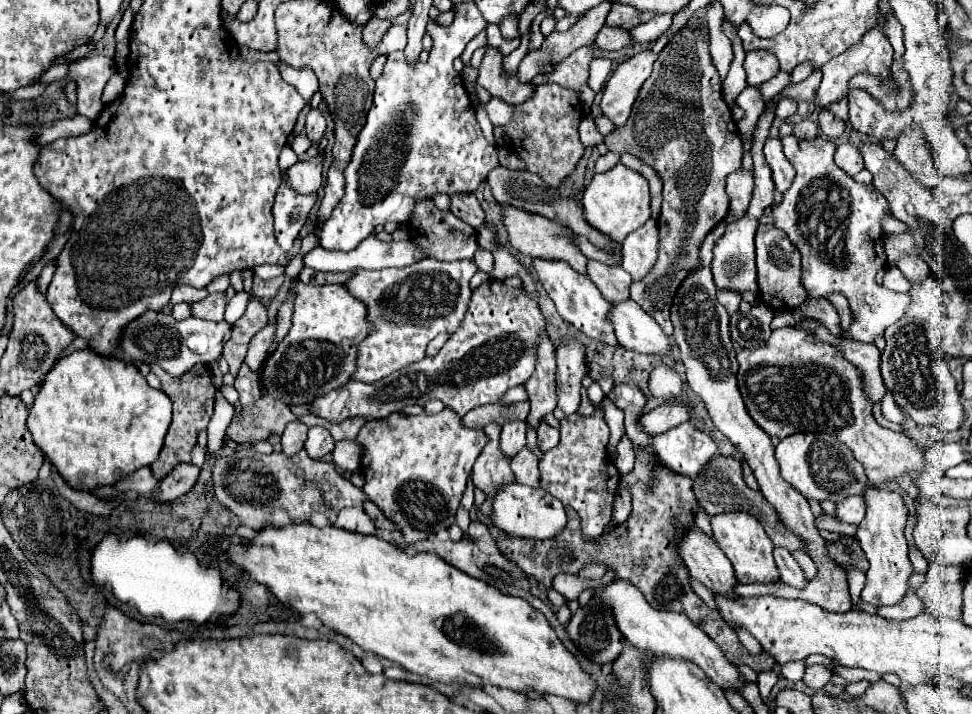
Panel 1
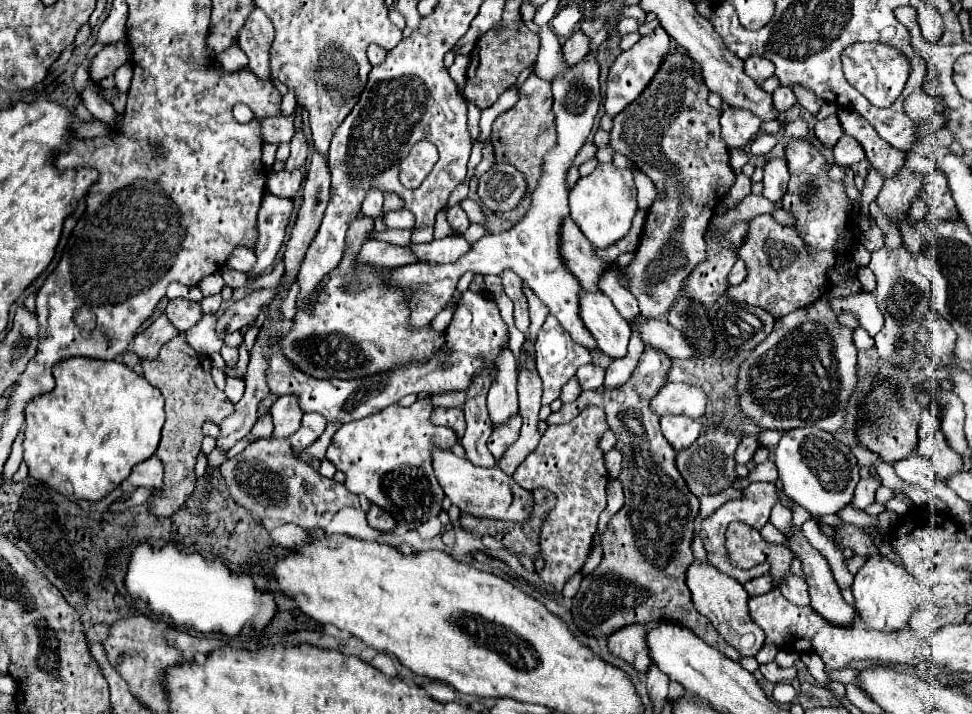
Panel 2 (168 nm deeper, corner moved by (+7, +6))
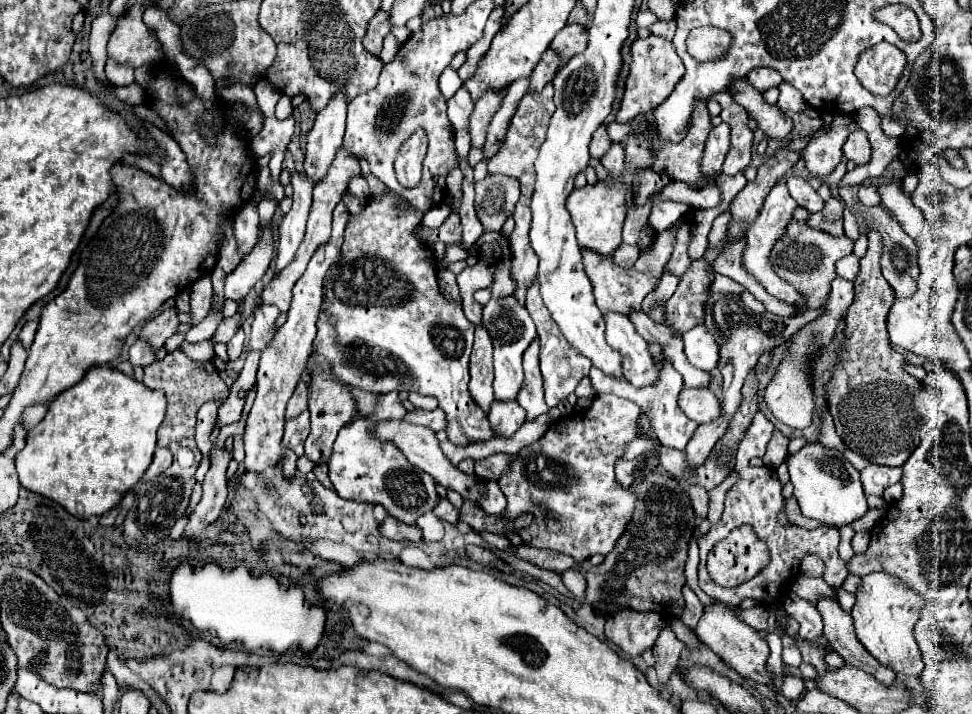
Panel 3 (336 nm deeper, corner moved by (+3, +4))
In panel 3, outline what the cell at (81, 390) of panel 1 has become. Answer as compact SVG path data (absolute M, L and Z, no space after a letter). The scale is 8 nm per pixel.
M107 365L93 367L93 371L85 373L81 383L69 387L69 391L63 391L49 403L43 421L27 435L27 445L17 453L15 461L21 487L57 501L71 515L81 519L107 513L143 477L145 469L149 467L165 411L167 399L161 389L149 389L133 377Z

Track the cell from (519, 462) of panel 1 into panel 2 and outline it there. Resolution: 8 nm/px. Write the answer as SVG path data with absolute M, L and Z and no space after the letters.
M513 415L509 417L503 425L497 425L487 441L487 447L489 451L493 453L493 457L501 457L501 453L505 453L505 449L517 439L517 433L521 429L521 415Z

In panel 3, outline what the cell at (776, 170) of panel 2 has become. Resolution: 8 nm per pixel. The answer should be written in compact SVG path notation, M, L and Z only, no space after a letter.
M779 181L779 183L769 191L769 195L767 195L767 199L765 199L765 205L763 205L763 209L761 209L761 213L759 213L759 217L755 219L753 227L749 229L749 233L747 233L747 247L745 247L745 251L743 251L743 267L745 267L745 271L749 271L749 275L753 275L753 277L767 289L769 295L773 295L773 297L777 297L777 299L781 299L781 301L785 301L785 303L791 303L791 305L803 301L803 297L801 297L801 293L799 293L795 287L791 287L789 283L785 283L785 281L771 269L769 251L771 251L773 243L785 233L785 227L787 227L787 223L791 221L791 213L793 213L795 207L797 207L797 203L791 199L789 189L785 187L785 181Z

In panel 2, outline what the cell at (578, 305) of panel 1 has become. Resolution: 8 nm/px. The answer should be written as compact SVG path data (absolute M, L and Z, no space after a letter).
M581 293L581 319L593 333L599 349L611 359L627 355L631 325L617 313L615 305L603 293Z

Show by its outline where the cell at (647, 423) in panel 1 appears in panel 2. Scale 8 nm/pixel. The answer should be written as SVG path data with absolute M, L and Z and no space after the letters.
M667 383L659 393L657 399L651 401L653 411L663 415L687 415L691 419L699 419L705 413L707 395L701 387L687 385L687 383Z

